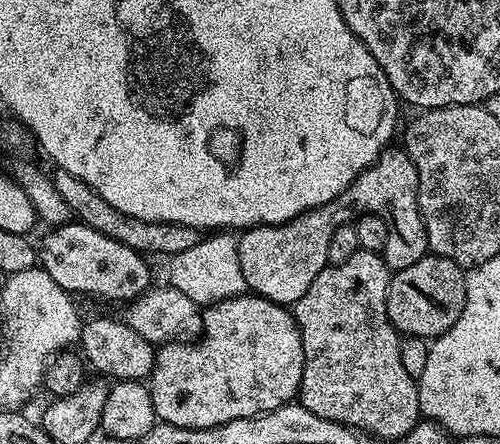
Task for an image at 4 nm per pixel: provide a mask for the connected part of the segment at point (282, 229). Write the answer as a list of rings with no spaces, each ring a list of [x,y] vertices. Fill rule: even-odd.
[[[389,146],[338,198],[332,199],[322,207],[312,208],[308,212],[295,216],[293,220],[287,220],[284,224],[260,224],[256,228],[246,228],[239,233],[238,257],[242,264],[242,275],[245,278],[247,291],[275,304],[294,306],[298,298],[306,294],[306,290],[310,288],[322,269],[327,267],[329,256],[327,243],[330,240],[330,234],[338,228],[340,223],[347,223],[349,218],[355,217],[357,213],[366,212],[380,216],[388,223],[386,246],[382,255],[384,263],[392,272],[406,270],[406,266],[414,266],[414,262],[429,255],[426,226],[418,202],[418,170],[414,170],[414,162],[403,147]]]

